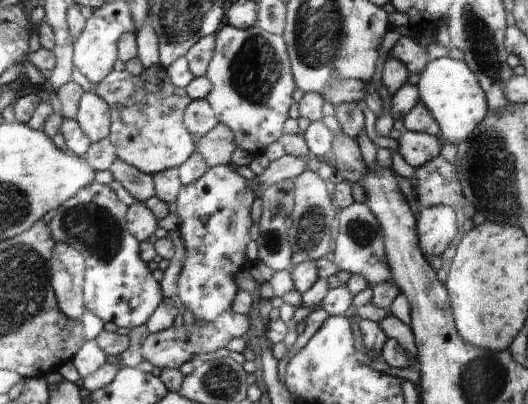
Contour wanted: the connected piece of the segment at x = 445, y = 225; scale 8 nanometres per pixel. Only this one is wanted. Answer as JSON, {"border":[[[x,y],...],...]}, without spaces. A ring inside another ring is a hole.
{"border":[[[450,206],[423,207],[417,215],[417,234],[426,257],[440,256],[456,237],[458,225]]]}

